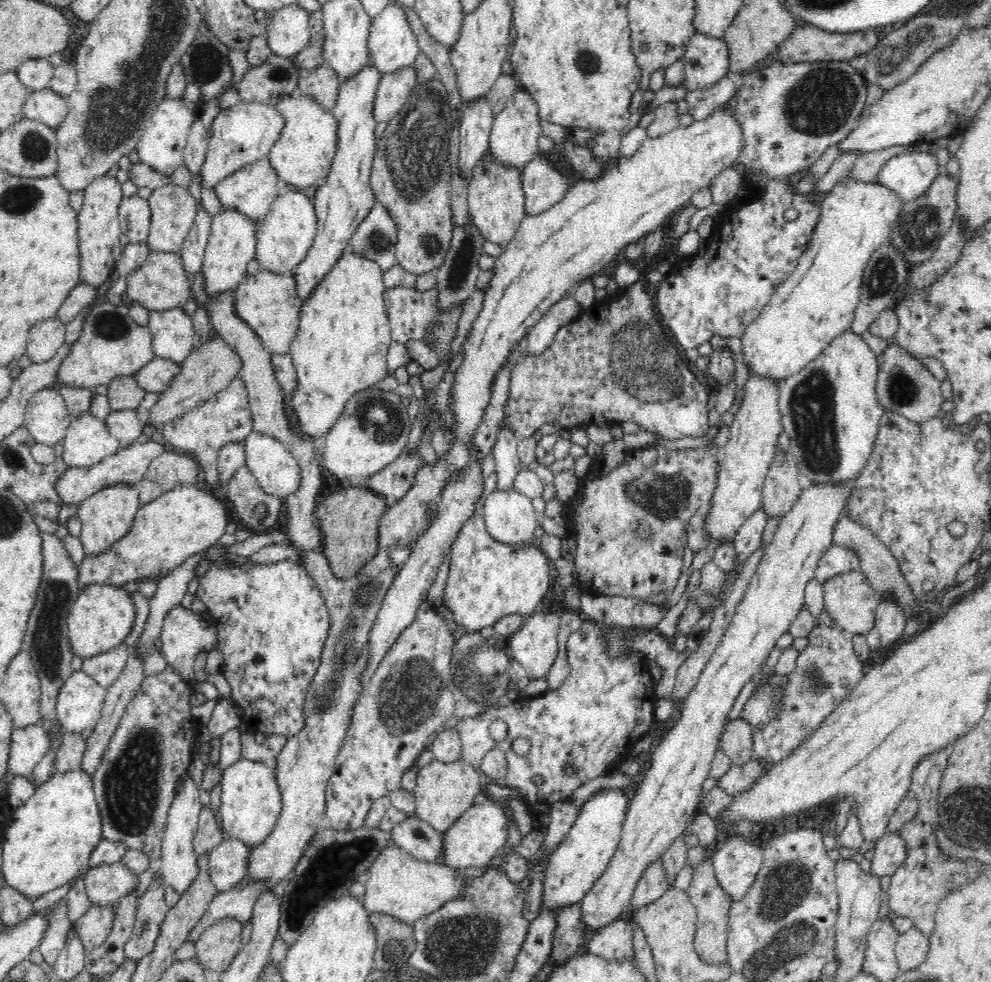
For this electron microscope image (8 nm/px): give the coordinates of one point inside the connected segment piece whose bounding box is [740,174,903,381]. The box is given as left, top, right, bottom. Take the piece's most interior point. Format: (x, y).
(806, 313)

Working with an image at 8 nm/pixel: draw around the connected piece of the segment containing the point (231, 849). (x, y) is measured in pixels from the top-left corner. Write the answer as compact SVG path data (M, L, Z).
M229 839L218 844L209 853L209 877L217 893L230 891L246 878L248 845Z

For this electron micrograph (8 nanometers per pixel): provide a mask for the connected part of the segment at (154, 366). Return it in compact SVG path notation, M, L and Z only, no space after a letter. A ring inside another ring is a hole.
M154 357L152 362L142 366L134 374L134 377L136 377L136 381L142 390L160 393L170 386L170 382L178 374L178 370L180 370L180 364L170 359Z

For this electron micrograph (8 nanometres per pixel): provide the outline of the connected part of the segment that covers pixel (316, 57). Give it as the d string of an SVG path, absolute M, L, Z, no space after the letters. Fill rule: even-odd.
M316 10L309 13L310 21L310 42L298 53L298 58L295 58L296 65L304 70L316 68L324 65L324 59L321 56L323 52L323 40L325 37L323 31L323 12Z

